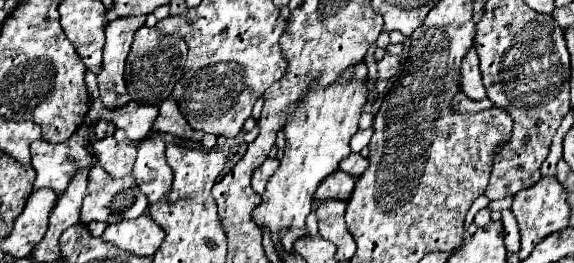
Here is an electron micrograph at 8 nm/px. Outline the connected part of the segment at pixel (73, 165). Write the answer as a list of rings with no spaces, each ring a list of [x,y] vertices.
[[[82,125],[66,143],[52,145],[40,139],[30,145],[32,167],[36,171],[34,189],[48,187],[52,191],[58,191],[58,195],[62,195],[62,191],[68,187],[76,171],[86,167],[86,163],[90,163],[92,155],[84,145],[86,129],[88,127]]]

